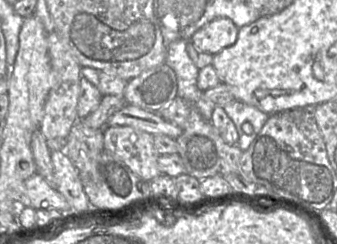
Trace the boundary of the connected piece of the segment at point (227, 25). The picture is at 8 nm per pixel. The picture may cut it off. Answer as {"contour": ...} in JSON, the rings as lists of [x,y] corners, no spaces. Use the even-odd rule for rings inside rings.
{"contour":[[[221,17],[197,30],[189,41],[195,49],[215,55],[236,42],[238,31],[231,19]]]}

